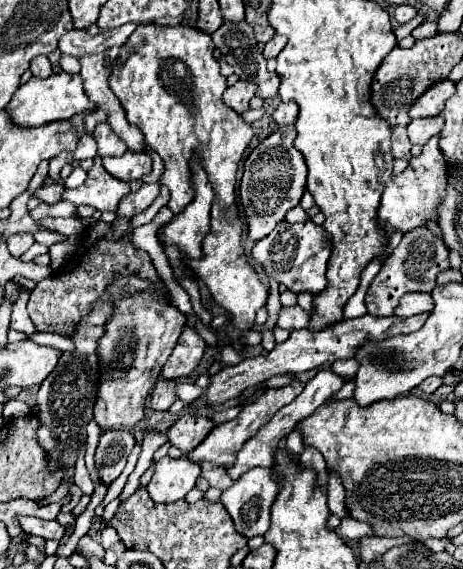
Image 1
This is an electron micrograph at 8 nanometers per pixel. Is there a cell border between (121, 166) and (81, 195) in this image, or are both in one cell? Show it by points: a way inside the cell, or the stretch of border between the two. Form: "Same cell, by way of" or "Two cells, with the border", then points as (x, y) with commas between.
Two cells, with the border (102, 158), (103, 167), (105, 167), (105, 169), (111, 175), (113, 175), (114, 178), (120, 179), (122, 182), (129, 182)

